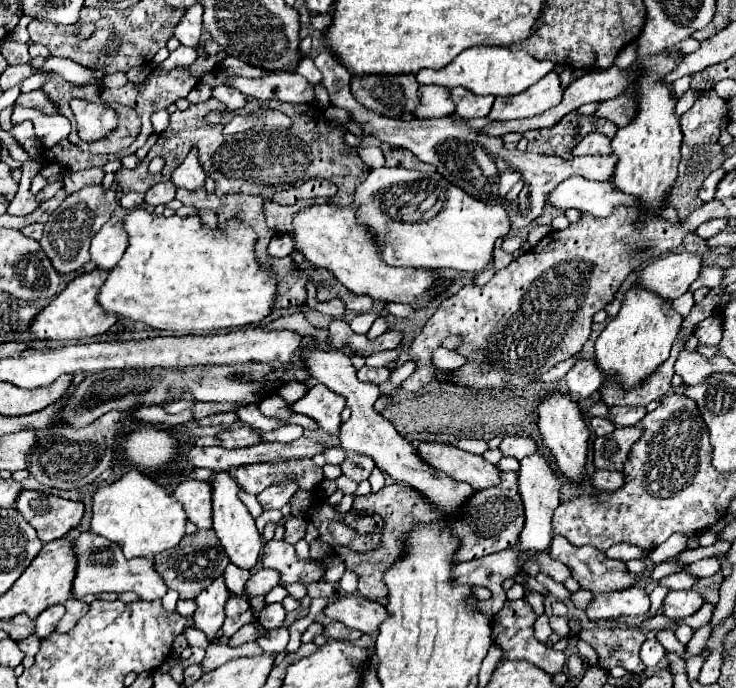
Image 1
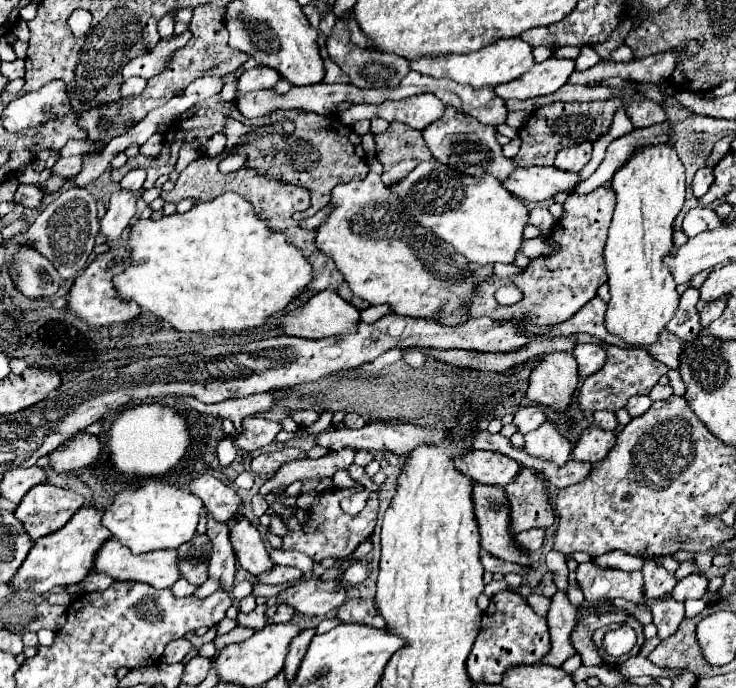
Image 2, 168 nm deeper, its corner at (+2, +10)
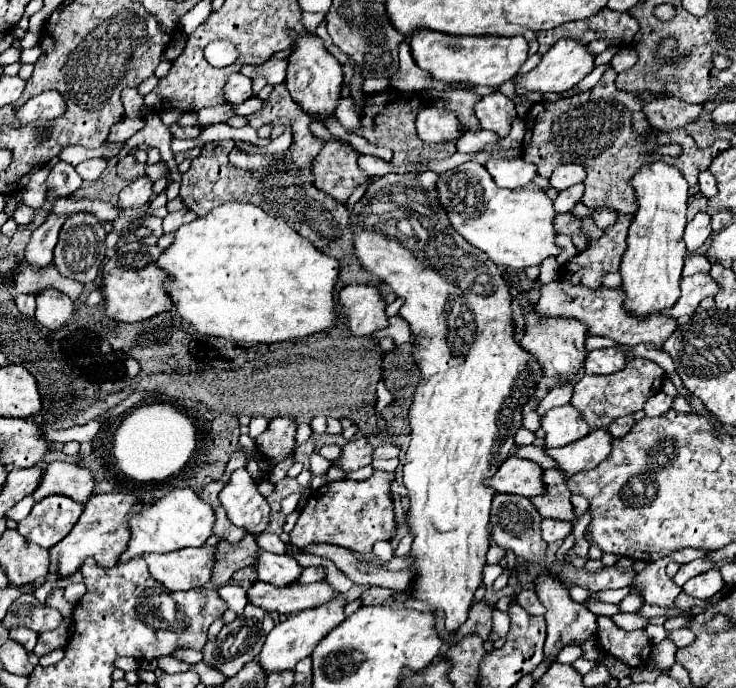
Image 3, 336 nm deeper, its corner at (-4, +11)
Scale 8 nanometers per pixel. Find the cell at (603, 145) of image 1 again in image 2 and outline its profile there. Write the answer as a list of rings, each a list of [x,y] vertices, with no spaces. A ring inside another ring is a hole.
[[[582,142],[582,144],[576,144],[576,146],[566,146],[564,150],[560,150],[556,154],[554,166],[560,168],[560,170],[580,172],[588,164],[590,154],[592,154],[592,144],[590,142]]]

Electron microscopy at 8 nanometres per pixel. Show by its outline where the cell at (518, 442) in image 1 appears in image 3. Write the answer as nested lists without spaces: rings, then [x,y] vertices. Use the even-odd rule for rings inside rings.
[[[566,381],[566,383],[560,383],[560,385],[552,387],[552,389],[548,391],[548,395],[540,401],[540,405],[538,405],[536,413],[538,413],[538,415],[546,415],[546,411],[548,411],[548,409],[570,403],[572,387],[574,387],[574,385],[572,385],[572,381]]]

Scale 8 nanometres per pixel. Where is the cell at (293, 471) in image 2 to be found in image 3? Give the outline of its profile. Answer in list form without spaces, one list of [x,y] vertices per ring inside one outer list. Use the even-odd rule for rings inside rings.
[[[358,437],[342,447],[342,457],[336,461],[336,465],[340,465],[346,473],[356,471],[372,463],[372,453],[374,453],[372,443],[366,437]]]

